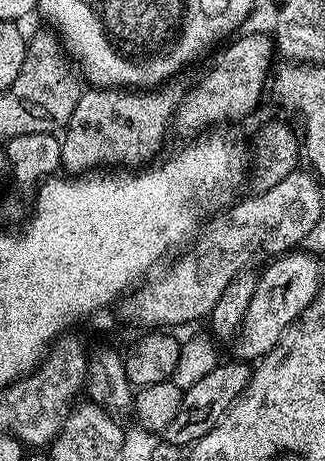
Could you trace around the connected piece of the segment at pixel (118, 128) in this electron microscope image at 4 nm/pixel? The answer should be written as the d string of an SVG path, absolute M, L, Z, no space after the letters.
M171 79L157 89L145 91L127 91L117 87L87 88L80 95L76 111L72 111L72 119L60 137L61 168L70 175L85 175L99 167L130 167L133 161L146 163L157 158L166 129L168 133L174 112L182 102L184 89L178 83Z

